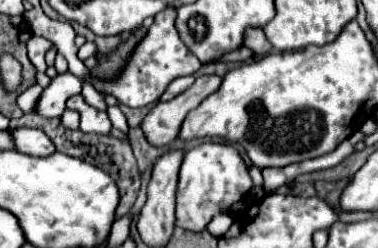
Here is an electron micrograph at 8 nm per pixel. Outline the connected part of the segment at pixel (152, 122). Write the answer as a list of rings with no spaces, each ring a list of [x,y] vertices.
[[[203,74],[197,76],[195,82],[181,94],[177,94],[169,102],[157,102],[149,114],[141,122],[141,130],[147,138],[147,142],[155,148],[167,146],[177,138],[179,126],[189,110],[193,110],[203,98],[207,98],[211,92],[215,92],[221,84],[219,76]]]

